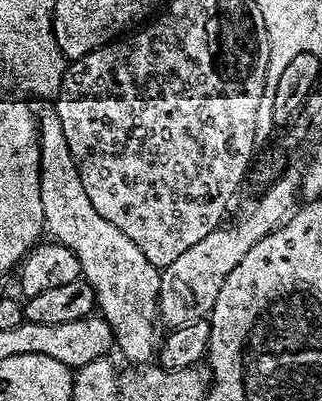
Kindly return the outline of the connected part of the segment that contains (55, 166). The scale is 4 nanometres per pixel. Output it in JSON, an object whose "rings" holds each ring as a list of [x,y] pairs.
{"rings":[[[56,110],[40,112],[39,115],[39,134],[37,137],[41,146],[41,200],[43,201],[43,217],[45,218],[43,227],[46,232],[49,231],[56,242],[61,243],[67,249],[71,249],[71,253],[75,253],[75,257],[79,257],[79,265],[81,266],[81,274],[88,281],[97,293],[96,310],[101,318],[106,319],[109,323],[115,336],[115,347],[119,352],[122,351],[127,358],[130,359],[130,364],[145,365],[156,356],[159,350],[159,334],[157,335],[157,327],[159,328],[159,312],[157,303],[159,302],[159,281],[161,280],[161,271],[151,265],[151,261],[147,261],[147,257],[143,257],[143,252],[139,250],[139,245],[135,245],[135,241],[131,241],[131,237],[127,237],[127,233],[119,233],[119,229],[115,229],[115,225],[111,225],[111,221],[107,221],[107,217],[99,217],[99,212],[95,210],[95,205],[91,205],[87,193],[83,190],[83,181],[79,181],[79,169],[75,169],[75,161],[71,157],[71,149],[67,149],[67,137],[63,137],[63,125],[59,125],[59,117]]]}

